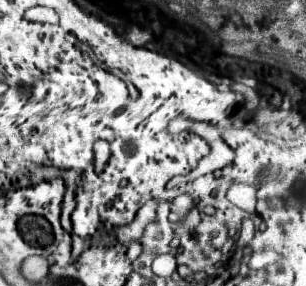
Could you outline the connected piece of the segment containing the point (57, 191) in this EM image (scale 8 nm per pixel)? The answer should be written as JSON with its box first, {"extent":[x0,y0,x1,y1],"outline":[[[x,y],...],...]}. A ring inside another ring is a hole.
{"extent":[27,178,65,216],"outline":[[[51,178],[51,180],[39,182],[37,186],[39,186],[39,192],[29,192],[29,202],[27,204],[31,204],[31,200],[33,200],[33,204],[39,204],[39,206],[43,202],[49,202],[49,204],[59,202],[57,206],[53,204],[53,212],[51,210],[43,212],[43,216],[49,216],[49,214],[55,216],[57,212],[61,216],[61,202],[63,202],[63,194],[65,194],[65,182],[61,178]]]}

